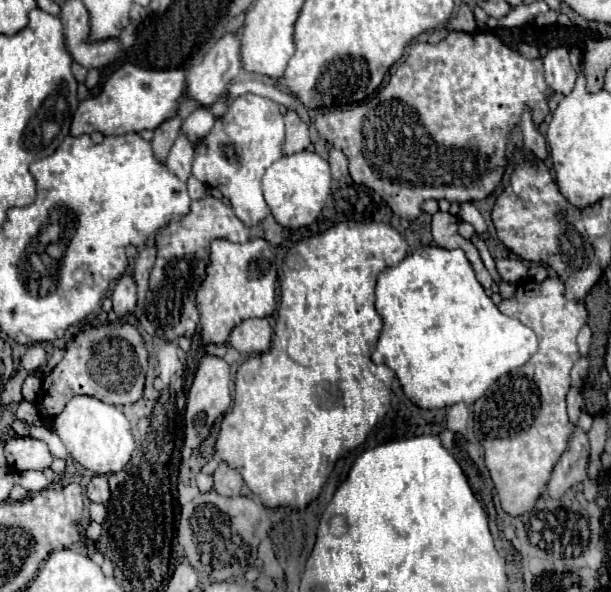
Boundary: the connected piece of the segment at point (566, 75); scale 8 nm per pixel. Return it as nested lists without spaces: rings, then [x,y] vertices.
[[[552,48],[544,58],[544,78],[550,90],[570,94],[576,82],[576,70],[570,64],[566,48]]]

